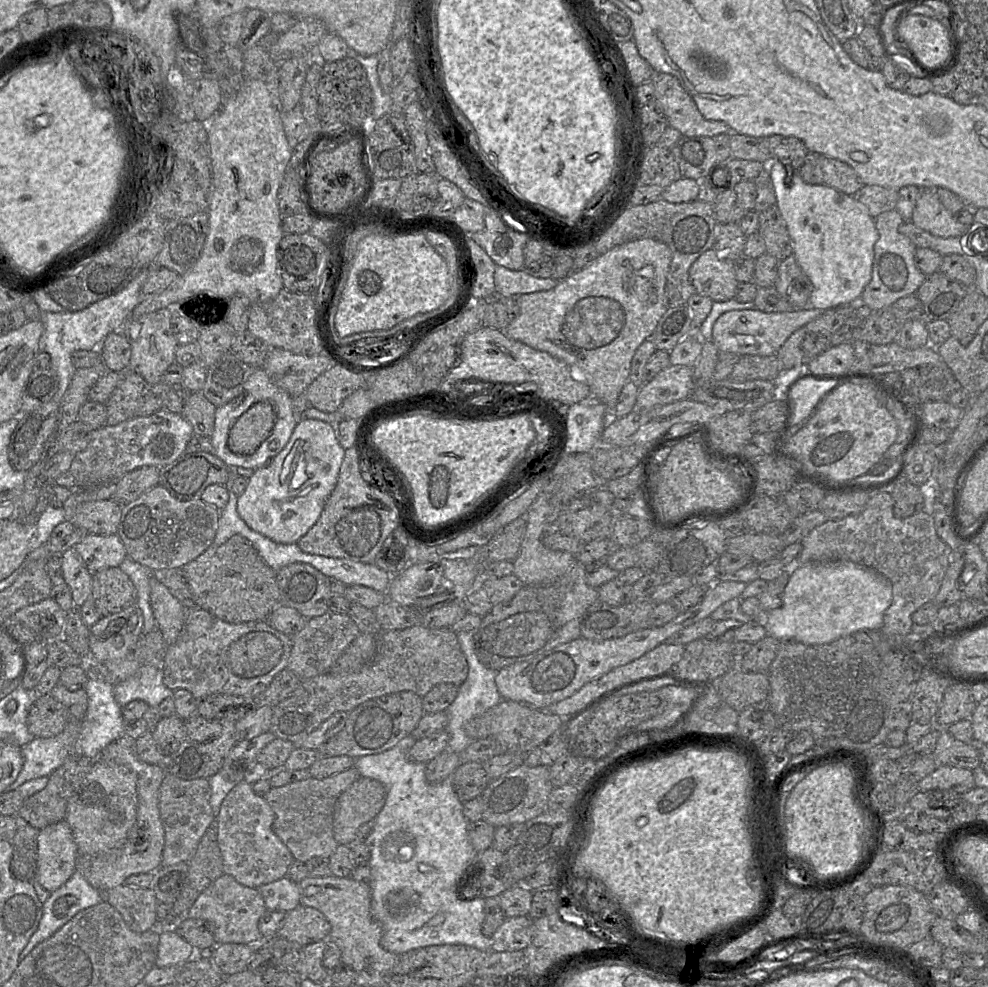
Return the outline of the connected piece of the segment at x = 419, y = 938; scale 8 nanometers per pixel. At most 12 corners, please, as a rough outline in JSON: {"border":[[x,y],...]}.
{"border":[[410,740],[355,759],[387,788],[365,840],[372,915],[396,955],[490,952],[478,854],[452,776]]}

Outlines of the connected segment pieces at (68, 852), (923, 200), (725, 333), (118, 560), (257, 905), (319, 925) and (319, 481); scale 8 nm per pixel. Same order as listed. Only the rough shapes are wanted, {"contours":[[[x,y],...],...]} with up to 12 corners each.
{"contours":[[[65,820],[40,829],[34,881],[51,893],[75,872]],[[921,191],[910,222],[942,238],[968,229],[941,204]],[[826,310],[728,311],[715,321],[720,352],[776,355]],[[84,534],[74,549],[91,574],[127,557],[118,534]],[[223,874],[187,917],[213,923],[216,944],[258,945],[257,888]],[[299,905],[276,935],[304,947],[328,940],[331,925],[320,911]],[[300,420],[254,470],[238,514],[297,543],[336,486],[334,424]]]}

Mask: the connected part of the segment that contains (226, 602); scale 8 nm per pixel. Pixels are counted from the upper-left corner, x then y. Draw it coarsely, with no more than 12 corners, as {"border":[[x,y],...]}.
{"border":[[234,535],[181,568],[194,604],[268,621],[276,572]]}

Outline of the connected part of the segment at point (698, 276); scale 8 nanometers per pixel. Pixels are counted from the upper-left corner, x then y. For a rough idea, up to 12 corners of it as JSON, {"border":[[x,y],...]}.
{"border":[[704,252],[689,270],[695,294],[735,298],[732,261]]}

